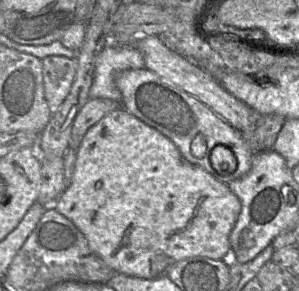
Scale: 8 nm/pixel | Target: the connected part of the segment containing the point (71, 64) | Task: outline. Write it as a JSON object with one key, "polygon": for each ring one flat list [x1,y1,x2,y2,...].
{"polygon":[[47,56,41,62,44,96,50,112,55,114,70,92,77,63,64,56]]}

